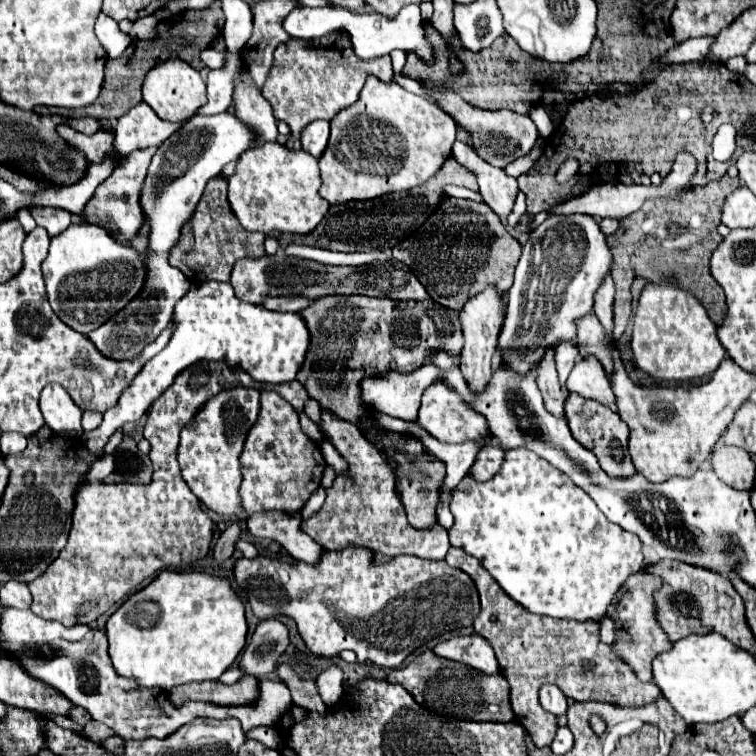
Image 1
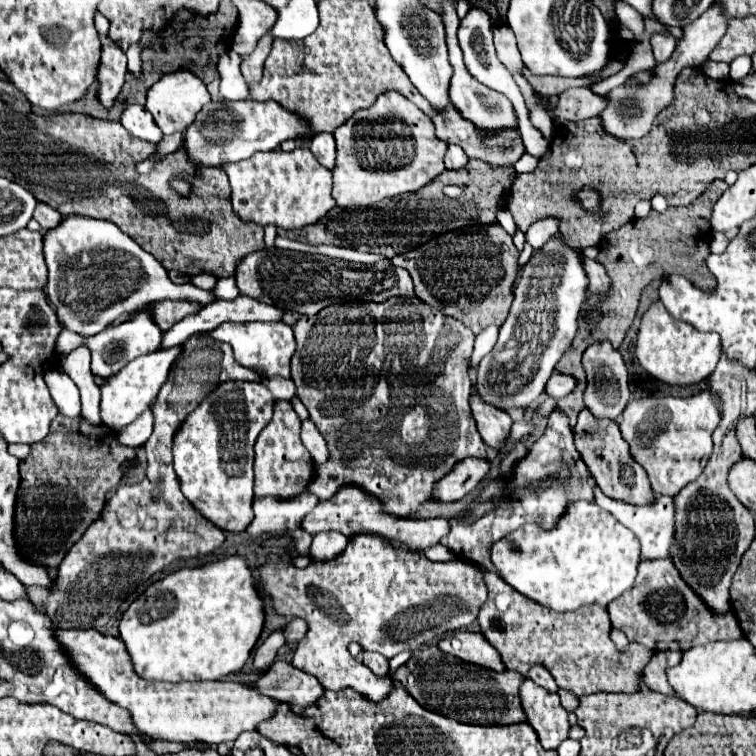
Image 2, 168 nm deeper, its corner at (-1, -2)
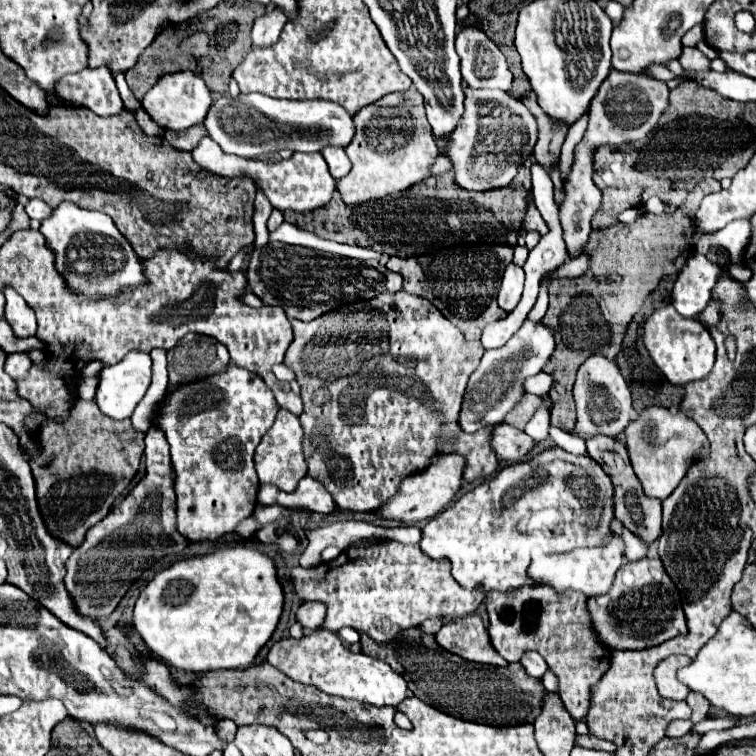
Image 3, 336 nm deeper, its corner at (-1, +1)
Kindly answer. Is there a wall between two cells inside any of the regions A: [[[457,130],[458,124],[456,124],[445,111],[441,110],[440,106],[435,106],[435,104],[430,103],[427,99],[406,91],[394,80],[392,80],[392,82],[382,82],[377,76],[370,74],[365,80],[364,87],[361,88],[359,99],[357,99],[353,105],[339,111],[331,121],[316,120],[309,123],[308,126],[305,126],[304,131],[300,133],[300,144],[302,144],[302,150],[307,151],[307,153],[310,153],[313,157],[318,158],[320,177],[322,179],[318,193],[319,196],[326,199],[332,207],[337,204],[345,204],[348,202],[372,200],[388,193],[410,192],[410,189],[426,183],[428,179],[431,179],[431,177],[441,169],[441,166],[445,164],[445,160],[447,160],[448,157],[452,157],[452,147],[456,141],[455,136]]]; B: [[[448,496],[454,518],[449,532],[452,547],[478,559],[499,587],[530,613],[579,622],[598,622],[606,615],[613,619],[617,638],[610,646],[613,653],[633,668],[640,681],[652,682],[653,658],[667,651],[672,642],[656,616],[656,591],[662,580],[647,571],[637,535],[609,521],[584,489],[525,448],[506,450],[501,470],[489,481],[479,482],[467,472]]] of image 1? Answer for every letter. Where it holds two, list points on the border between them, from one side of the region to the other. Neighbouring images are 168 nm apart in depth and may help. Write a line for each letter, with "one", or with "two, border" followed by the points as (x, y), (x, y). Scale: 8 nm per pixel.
A: two, border (330, 121), (329, 135), (319, 158)
B: two, border (644, 565), (639, 570), (633, 572), (612, 596), (605, 610), (606, 614)

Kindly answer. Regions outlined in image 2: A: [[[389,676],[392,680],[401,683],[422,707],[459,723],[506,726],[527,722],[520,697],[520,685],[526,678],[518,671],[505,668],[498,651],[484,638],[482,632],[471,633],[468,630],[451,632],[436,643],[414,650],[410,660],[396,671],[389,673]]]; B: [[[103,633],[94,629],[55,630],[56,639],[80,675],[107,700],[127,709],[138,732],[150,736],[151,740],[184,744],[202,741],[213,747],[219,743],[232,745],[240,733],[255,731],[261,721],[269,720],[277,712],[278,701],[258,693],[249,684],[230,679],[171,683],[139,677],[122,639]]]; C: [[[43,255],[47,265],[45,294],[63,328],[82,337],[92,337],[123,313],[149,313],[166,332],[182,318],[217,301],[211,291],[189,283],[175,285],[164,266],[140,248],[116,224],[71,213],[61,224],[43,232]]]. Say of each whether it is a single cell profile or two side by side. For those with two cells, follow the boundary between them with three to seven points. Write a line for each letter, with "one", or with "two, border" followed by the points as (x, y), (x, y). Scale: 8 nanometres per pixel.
A: two, border (436, 643), (442, 651), (457, 656), (466, 662), (493, 670), (500, 671), (505, 669)
B: one
C: two, border (202, 306), (195, 300), (164, 299), (147, 304), (136, 312)

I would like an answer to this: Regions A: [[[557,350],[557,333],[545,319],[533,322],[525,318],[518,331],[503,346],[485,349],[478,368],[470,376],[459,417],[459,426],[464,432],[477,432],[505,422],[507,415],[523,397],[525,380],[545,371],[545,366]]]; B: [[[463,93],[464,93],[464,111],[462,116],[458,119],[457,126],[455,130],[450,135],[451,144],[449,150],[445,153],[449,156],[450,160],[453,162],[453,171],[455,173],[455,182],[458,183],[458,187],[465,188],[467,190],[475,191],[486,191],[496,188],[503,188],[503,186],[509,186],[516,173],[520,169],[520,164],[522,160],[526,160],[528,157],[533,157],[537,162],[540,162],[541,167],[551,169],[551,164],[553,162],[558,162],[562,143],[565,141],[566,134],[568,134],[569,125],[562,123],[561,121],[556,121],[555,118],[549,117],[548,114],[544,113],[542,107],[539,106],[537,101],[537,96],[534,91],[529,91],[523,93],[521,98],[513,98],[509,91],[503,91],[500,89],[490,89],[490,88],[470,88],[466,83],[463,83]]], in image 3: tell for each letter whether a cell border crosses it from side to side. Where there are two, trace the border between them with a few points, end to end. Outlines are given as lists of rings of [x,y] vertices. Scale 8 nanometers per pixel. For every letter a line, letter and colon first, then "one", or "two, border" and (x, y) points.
A: one
B: two, border (521, 99), (523, 105), (533, 116), (537, 127), (537, 139), (533, 145), (531, 156)

